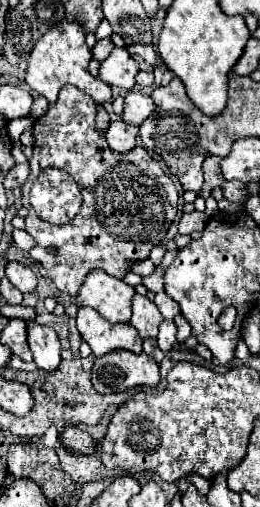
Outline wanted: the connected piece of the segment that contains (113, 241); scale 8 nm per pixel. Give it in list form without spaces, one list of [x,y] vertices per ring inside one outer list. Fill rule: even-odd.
[[[65,85],[57,103],[51,105],[43,117],[35,119],[33,135],[35,147],[29,159],[31,175],[21,187],[23,207],[29,209],[25,231],[37,241],[37,247],[29,251],[31,259],[43,265],[55,287],[71,297],[79,293],[85,275],[93,269],[123,279],[131,271],[131,263],[147,259],[149,251],[163,243],[177,213],[179,195],[173,181],[143,147],[135,147],[129,153],[111,153],[105,137],[95,129],[95,101],[71,85]],[[47,167],[65,169],[81,189],[81,213],[67,225],[53,227],[39,221],[29,205],[29,189]],[[47,247],[57,247],[57,255],[47,253]]]

